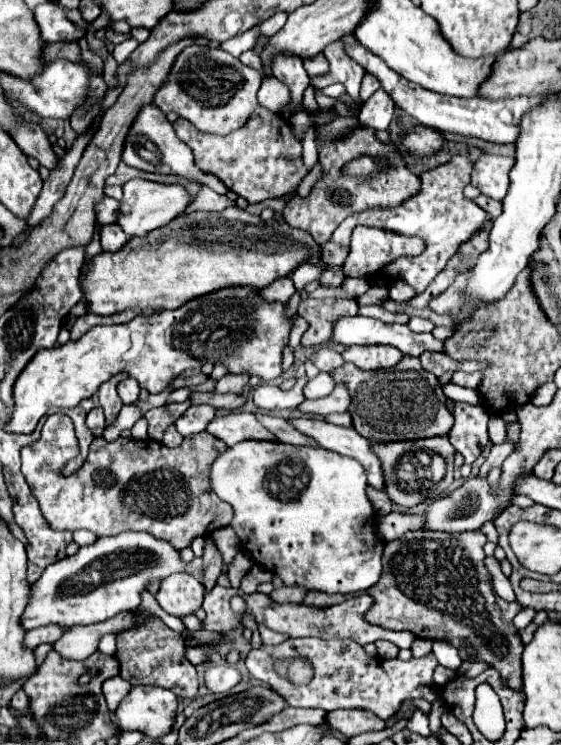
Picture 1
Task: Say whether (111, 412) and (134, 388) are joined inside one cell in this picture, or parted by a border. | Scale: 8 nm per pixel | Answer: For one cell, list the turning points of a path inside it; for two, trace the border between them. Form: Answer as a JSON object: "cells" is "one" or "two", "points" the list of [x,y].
{"cells":"two","points":[[123,405],[122,400],[120,399],[120,396],[117,392],[117,386],[124,379],[127,379],[129,376]]}

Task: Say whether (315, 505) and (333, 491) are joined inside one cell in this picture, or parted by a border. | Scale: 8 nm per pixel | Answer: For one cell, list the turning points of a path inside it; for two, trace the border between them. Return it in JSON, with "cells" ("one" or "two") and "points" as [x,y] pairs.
{"cells":"one","points":[[324,498]]}

